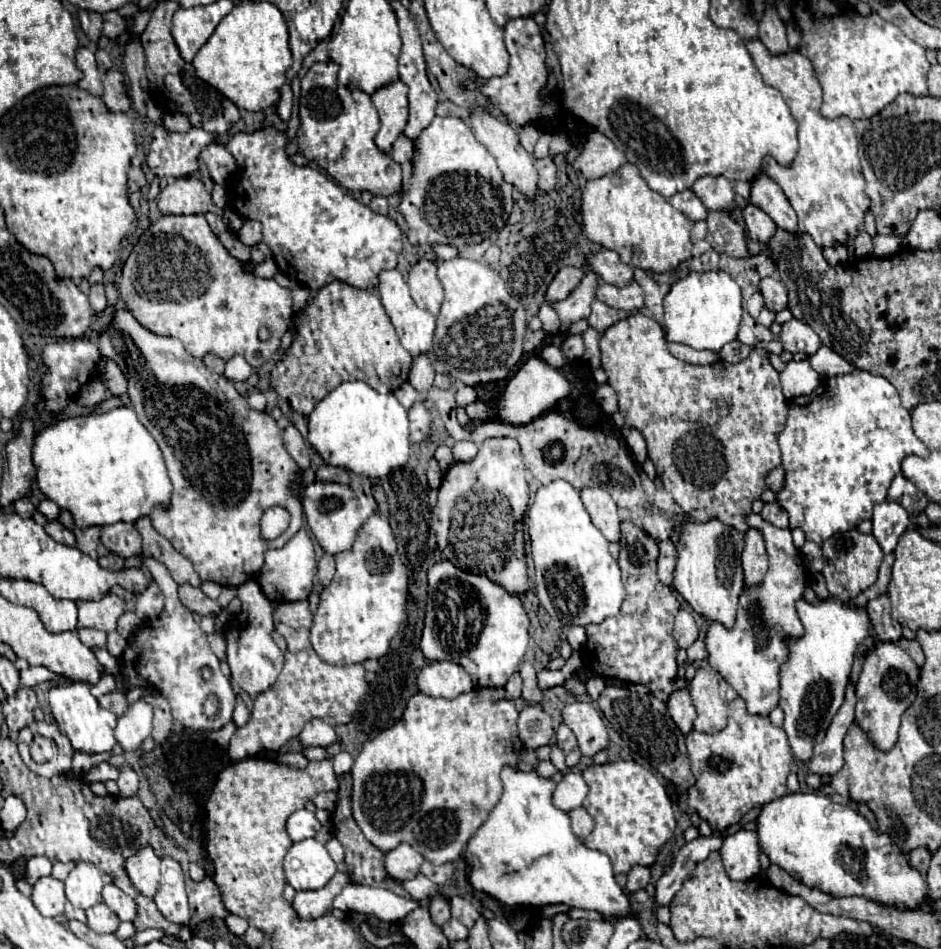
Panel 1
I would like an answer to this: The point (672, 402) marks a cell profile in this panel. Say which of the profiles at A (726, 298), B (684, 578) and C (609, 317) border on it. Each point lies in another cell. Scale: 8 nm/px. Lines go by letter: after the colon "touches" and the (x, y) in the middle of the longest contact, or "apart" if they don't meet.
A: touches (664, 334)
B: touches (720, 522)
C: touches (614, 324)

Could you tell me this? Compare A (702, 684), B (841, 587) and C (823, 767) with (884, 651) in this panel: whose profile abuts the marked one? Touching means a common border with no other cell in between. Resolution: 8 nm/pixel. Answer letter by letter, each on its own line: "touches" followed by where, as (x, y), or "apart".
A: apart
B: apart
C: touches (855, 703)

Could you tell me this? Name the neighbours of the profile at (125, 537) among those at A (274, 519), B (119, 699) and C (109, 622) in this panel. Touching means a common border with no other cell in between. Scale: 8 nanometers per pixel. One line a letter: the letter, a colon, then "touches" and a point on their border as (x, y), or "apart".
A: apart
B: apart
C: apart

